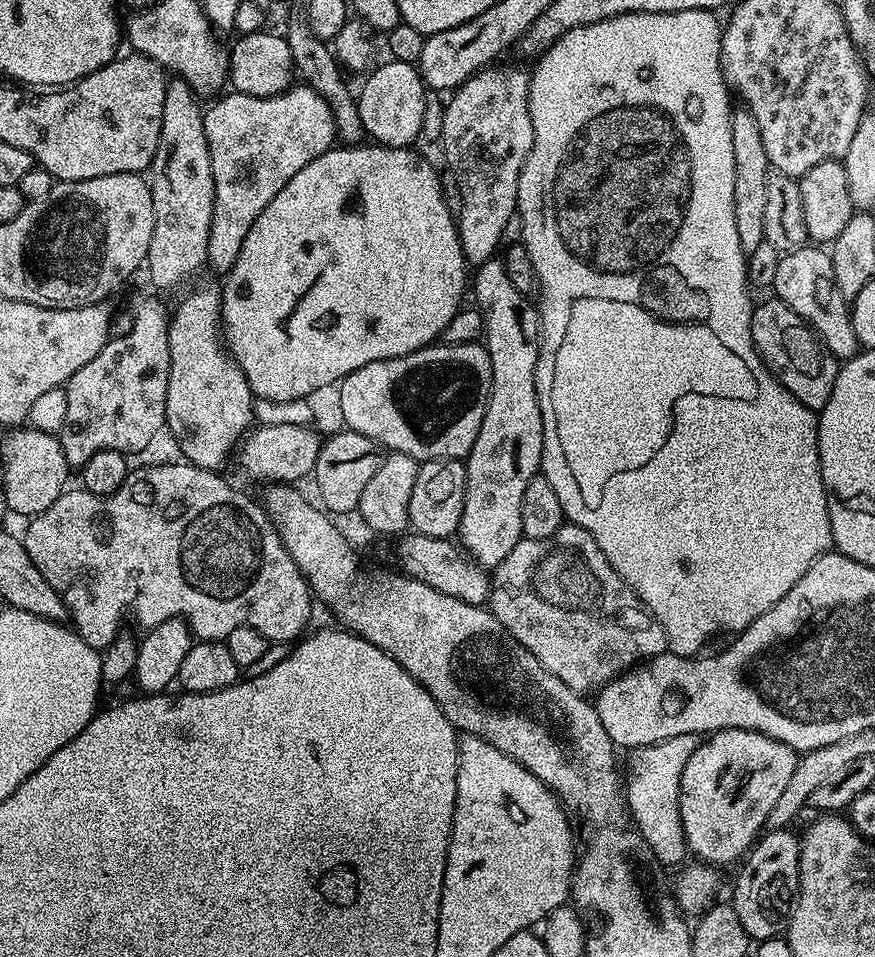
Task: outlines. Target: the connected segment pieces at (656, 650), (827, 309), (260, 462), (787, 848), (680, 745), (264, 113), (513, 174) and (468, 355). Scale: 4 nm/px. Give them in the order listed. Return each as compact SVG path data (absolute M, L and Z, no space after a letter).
M571 522L563 524L548 540L530 540L527 538L520 540L518 546L514 546L514 550L510 550L510 554L506 554L506 558L490 576L490 611L494 618L498 618L498 622L502 622L505 633L522 646L526 646L526 650L530 650L530 654L534 654L534 658L538 658L538 662L547 672L554 674L554 678L566 682L566 686L570 686L570 690L581 694L595 693L604 685L609 684L615 676L620 676L629 668L641 662L647 662L654 656L661 656L663 652L668 651L666 634L660 623L640 603L635 592L626 586L626 582L613 570L610 562L606 562L606 554L602 554L598 542L594 542L594 538L585 528L580 528Z
M805 246L783 253L772 288L780 301L808 323L837 361L851 360L856 355L858 345L854 338L850 304L838 290L838 282L834 282L832 258L823 247Z
M265 424L251 429L241 439L240 443L234 449L234 460L236 464L252 480L272 480L268 482L300 482L303 476L311 477L313 475L316 459L320 453L322 436L312 429L312 426L303 424Z
M792 830L765 831L753 843L739 865L740 873L736 876L736 885L732 888L730 903L734 914L738 914L738 922L742 922L742 930L746 930L749 941L774 940L781 934L787 933L788 920L792 916L792 905L796 903L800 890L800 836L790 831Z
M678 734L657 744L631 749L629 755L632 757L628 760L628 772L626 768L626 799L632 822L654 850L656 861L668 870L675 864L683 865L690 856L680 813L680 783L682 770L686 770L686 762L690 762L690 754L694 754L700 742L697 734Z
M303 82L266 98L235 90L229 93L229 96L221 95L212 102L217 104L207 105L204 114L206 142L214 174L214 214L210 222L208 264L219 274L228 273L234 266L238 250L242 250L242 242L246 242L246 234L250 234L250 226L254 226L258 214L270 206L270 198L274 198L274 194L278 194L278 190L282 190L282 186L286 186L286 182L290 182L290 178L294 178L302 166L314 162L314 158L328 151L338 140L330 106Z
M489 66L477 72L447 97L449 100L444 108L444 121L440 124L440 132L444 135L444 160L460 191L461 204L456 229L460 231L460 245L465 261L472 266L484 264L497 255L496 247L508 223L511 220L513 223L517 215L518 178L534 146L534 122L530 118L528 101L529 73L520 68L496 67L500 66Z
M437 342L398 358L370 362L339 381L340 412L351 431L366 434L381 449L401 452L417 462L426 460L459 460L478 438L490 394L490 354L483 343L446 344Z

